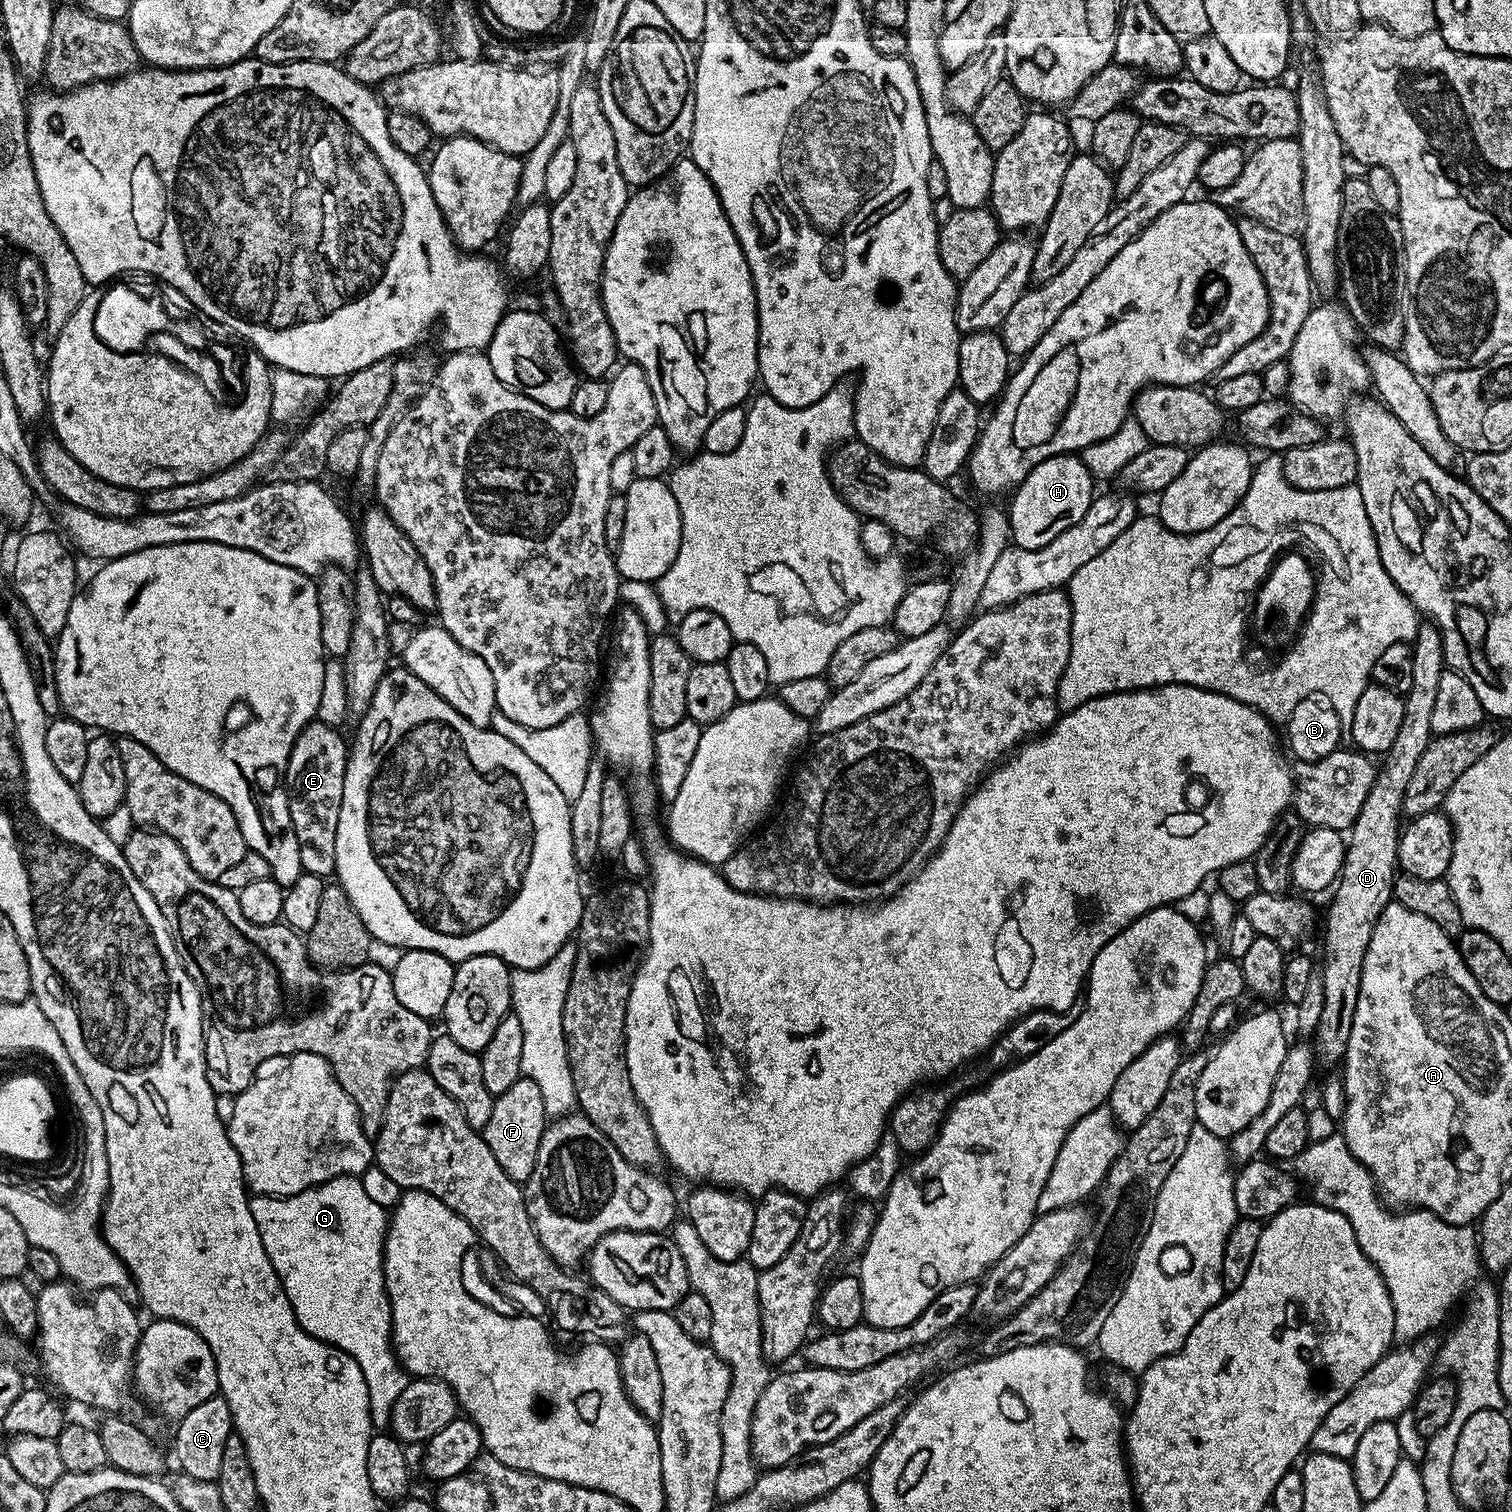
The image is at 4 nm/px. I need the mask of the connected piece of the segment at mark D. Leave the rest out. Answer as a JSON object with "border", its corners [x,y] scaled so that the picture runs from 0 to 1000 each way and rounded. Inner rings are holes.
{"border":[[[942,411],[937,415],[937,422],[933,424],[935,430],[935,448],[933,449],[933,456],[928,460],[929,469],[927,470],[927,480],[925,480],[925,486],[922,488],[922,493],[919,493],[918,497],[915,498],[914,502],[912,503],[910,510],[909,520],[906,521],[906,525],[903,526],[903,530],[901,530],[901,536],[898,536],[898,541],[894,544],[894,547],[890,553],[890,560],[889,562],[889,571],[886,573],[886,581],[883,585],[882,589],[880,591],[881,596],[878,598],[878,606],[876,608],[876,638],[872,638],[872,645],[874,647],[874,673],[872,673],[872,679],[869,683],[869,687],[867,688],[868,695],[870,696],[870,703],[873,706],[881,706],[887,703],[890,697],[890,692],[893,692],[893,679],[896,679],[896,665],[898,665],[898,655],[901,649],[901,636],[903,634],[903,628],[906,626],[906,618],[909,618],[909,612],[911,610],[911,607],[914,604],[914,602],[917,602],[918,598],[921,597],[921,595],[921,585],[923,583],[925,579],[925,572],[923,571],[923,565],[925,565],[925,557],[926,556],[926,551],[927,550],[927,538],[929,536],[929,523],[930,519],[933,517],[933,515],[935,513],[935,507],[938,507],[938,501],[940,501],[941,497],[943,497],[943,493],[948,488],[947,481],[946,480],[946,474],[948,470],[948,464],[951,460],[951,453],[954,449],[954,446],[956,443],[955,438],[955,431],[954,430],[954,419],[946,411]]]}

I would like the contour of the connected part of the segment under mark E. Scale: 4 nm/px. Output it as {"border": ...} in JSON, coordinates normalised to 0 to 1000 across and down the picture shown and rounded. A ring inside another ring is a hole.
{"border":[[[208,476],[197,485],[192,496],[189,521],[192,544],[197,554],[201,576],[208,579],[219,580],[222,575],[221,556],[224,555],[224,536],[226,536],[226,517],[229,515],[231,490],[227,483]]]}

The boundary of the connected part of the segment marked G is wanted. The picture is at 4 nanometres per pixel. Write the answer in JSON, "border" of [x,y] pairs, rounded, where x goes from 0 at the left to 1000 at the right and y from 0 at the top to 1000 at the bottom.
{"border":[[[224,778],[194,791],[167,790],[164,797],[165,803],[168,803],[168,808],[171,808],[177,833],[189,853],[189,858],[192,858],[192,864],[200,880],[231,896],[231,898],[239,903],[239,911],[242,911],[242,917],[246,922],[247,940],[257,940],[262,925],[271,913],[259,892],[258,861],[255,848],[253,845],[253,821],[257,815],[257,802],[246,796],[242,787],[239,787],[237,778]]]}

